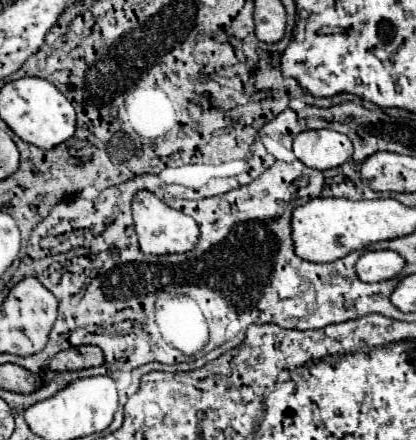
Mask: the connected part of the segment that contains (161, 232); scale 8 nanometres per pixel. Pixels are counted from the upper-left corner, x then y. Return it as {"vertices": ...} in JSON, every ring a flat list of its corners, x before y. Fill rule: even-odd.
{"vertices":[[147,190,137,192,133,198,133,220,135,220,135,230,139,236,141,250,145,254,153,254,153,256,189,252,195,248,199,234,201,234,197,228,197,222,191,216,169,208,163,200,159,200,155,194,151,194]]}

